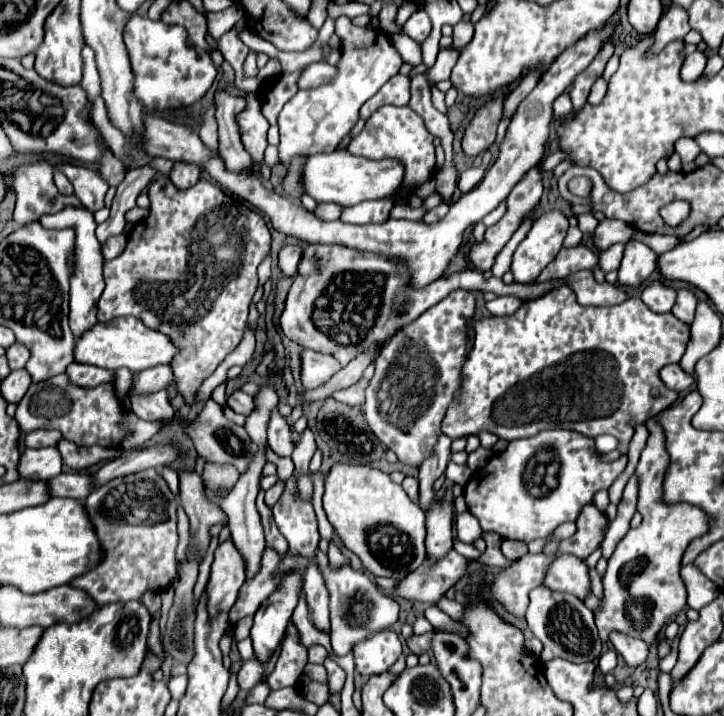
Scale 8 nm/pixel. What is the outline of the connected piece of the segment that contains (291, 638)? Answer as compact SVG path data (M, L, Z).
M294 626L288 628L288 634L282 642L282 650L272 674L266 678L270 690L278 690L284 686L296 686L298 678L306 666L306 648L298 642L298 630Z

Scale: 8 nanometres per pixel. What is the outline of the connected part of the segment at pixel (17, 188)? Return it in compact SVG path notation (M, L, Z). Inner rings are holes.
M48 162L24 164L14 170L14 192L16 192L16 210L14 222L26 226L38 222L42 214L54 214L68 204L80 206L76 196L58 194L54 180L54 168Z

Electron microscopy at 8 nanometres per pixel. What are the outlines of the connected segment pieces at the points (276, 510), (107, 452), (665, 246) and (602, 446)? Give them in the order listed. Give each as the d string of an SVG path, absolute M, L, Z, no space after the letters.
M294 478L288 480L284 494L280 500L272 506L274 522L282 536L288 540L290 552L300 554L306 558L314 558L314 552L318 548L318 524L316 524L316 514L310 502L304 502L302 498L294 498L296 482Z
M60 440L58 444L62 462L72 468L72 470L86 470L98 462L108 462L114 460L122 454L122 448L102 448L102 446L90 446L90 448L80 448L74 442Z
M634 230L634 234L632 234L630 240L642 240L642 242L646 242L656 254L664 254L664 252L676 248L682 242L678 236L648 236L648 234L642 234L638 230Z
M608 434L594 438L594 442L596 442L596 450L598 450L600 454L612 452L612 450L616 450L616 446L618 446L618 440L612 438L612 436L608 436Z

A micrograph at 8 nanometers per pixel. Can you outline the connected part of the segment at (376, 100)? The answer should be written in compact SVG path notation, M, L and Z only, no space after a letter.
M396 74L392 76L380 90L378 94L374 94L370 100L364 102L362 106L362 116L368 118L372 116L380 106L384 104L392 104L392 106L406 106L410 100L410 78Z

